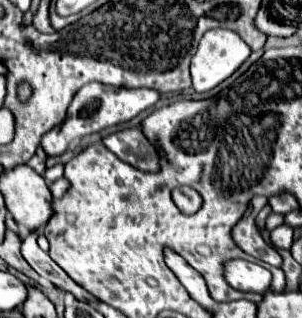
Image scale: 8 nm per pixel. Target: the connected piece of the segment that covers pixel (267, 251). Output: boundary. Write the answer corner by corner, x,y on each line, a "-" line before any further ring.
254,196
251,202
253,210
250,216
242,217
234,227
234,241
240,245
240,249
254,255
256,259
260,259
260,261
264,261
268,265
280,267
282,265
280,253
268,241
264,241
264,237
260,235
255,223
257,213
268,204
268,198

